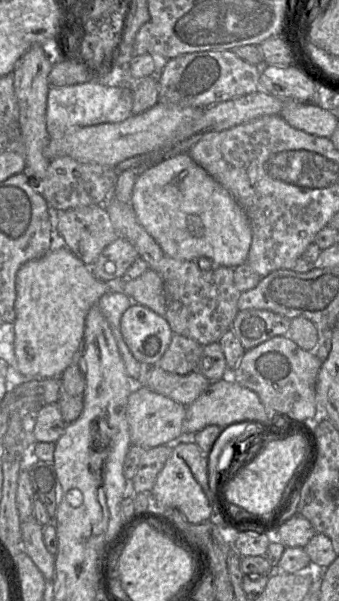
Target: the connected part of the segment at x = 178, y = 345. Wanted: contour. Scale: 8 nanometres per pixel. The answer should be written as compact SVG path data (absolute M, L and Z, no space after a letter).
M173 334L170 345L156 366L179 375L198 371L203 347L190 338Z

